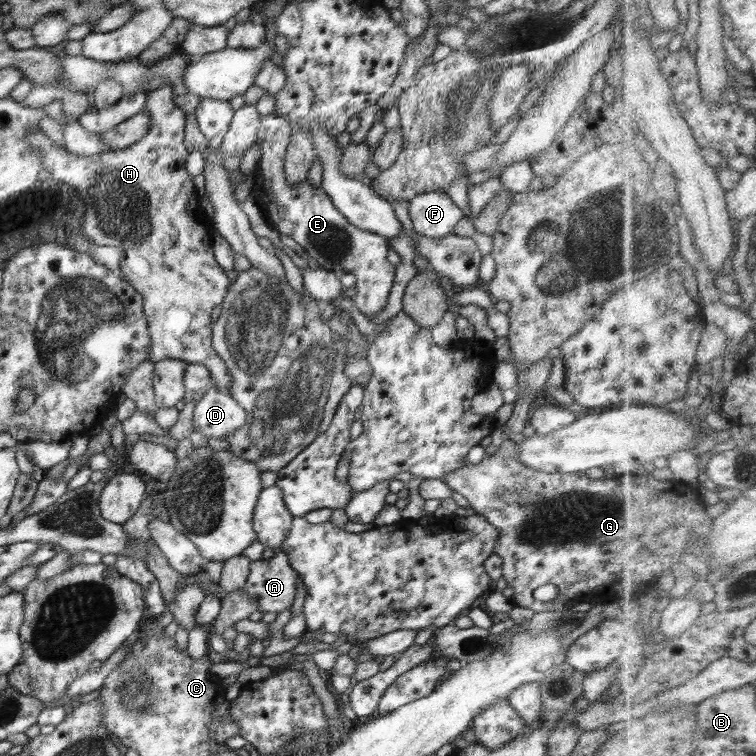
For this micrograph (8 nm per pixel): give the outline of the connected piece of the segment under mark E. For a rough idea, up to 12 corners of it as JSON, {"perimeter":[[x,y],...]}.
{"perimeter":[[261,117],[251,195],[322,269],[354,274],[352,305],[377,316],[389,240],[350,224],[321,188],[288,184],[293,129]]}

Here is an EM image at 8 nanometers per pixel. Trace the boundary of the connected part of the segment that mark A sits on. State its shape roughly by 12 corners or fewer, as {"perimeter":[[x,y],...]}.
{"perimeter":[[281,551],[252,562],[243,589],[258,611],[295,602],[298,572]]}

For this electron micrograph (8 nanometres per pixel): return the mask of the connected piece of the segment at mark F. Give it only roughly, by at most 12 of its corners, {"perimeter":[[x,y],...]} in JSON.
{"perimeter":[[444,191],[409,201],[414,232],[444,238],[463,219]]}

